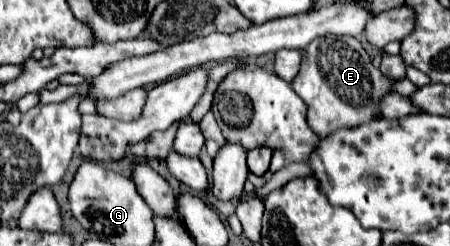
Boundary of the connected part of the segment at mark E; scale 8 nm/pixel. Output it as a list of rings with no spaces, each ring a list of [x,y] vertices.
[[[320,36],[320,40],[312,40],[302,54],[304,64],[300,66],[292,88],[306,100],[308,124],[320,138],[326,138],[340,128],[358,128],[380,118],[380,102],[386,94],[394,92],[394,80],[372,66],[360,40],[352,36]]]

